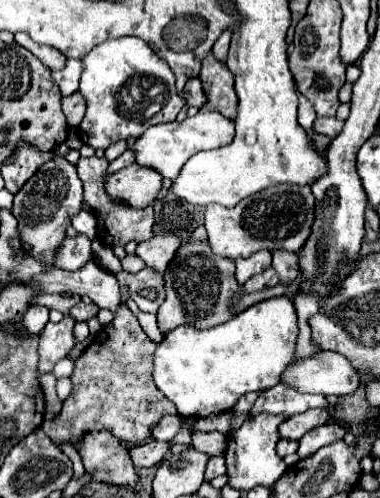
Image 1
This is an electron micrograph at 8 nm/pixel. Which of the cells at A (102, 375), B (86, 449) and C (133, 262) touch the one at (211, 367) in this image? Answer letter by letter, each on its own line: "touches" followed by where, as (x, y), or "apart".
A: touches (157, 386)
B: apart
C: apart

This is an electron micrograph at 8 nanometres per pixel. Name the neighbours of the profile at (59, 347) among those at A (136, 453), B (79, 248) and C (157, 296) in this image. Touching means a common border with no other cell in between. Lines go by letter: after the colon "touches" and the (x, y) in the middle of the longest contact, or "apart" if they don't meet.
A: apart
B: apart
C: apart

